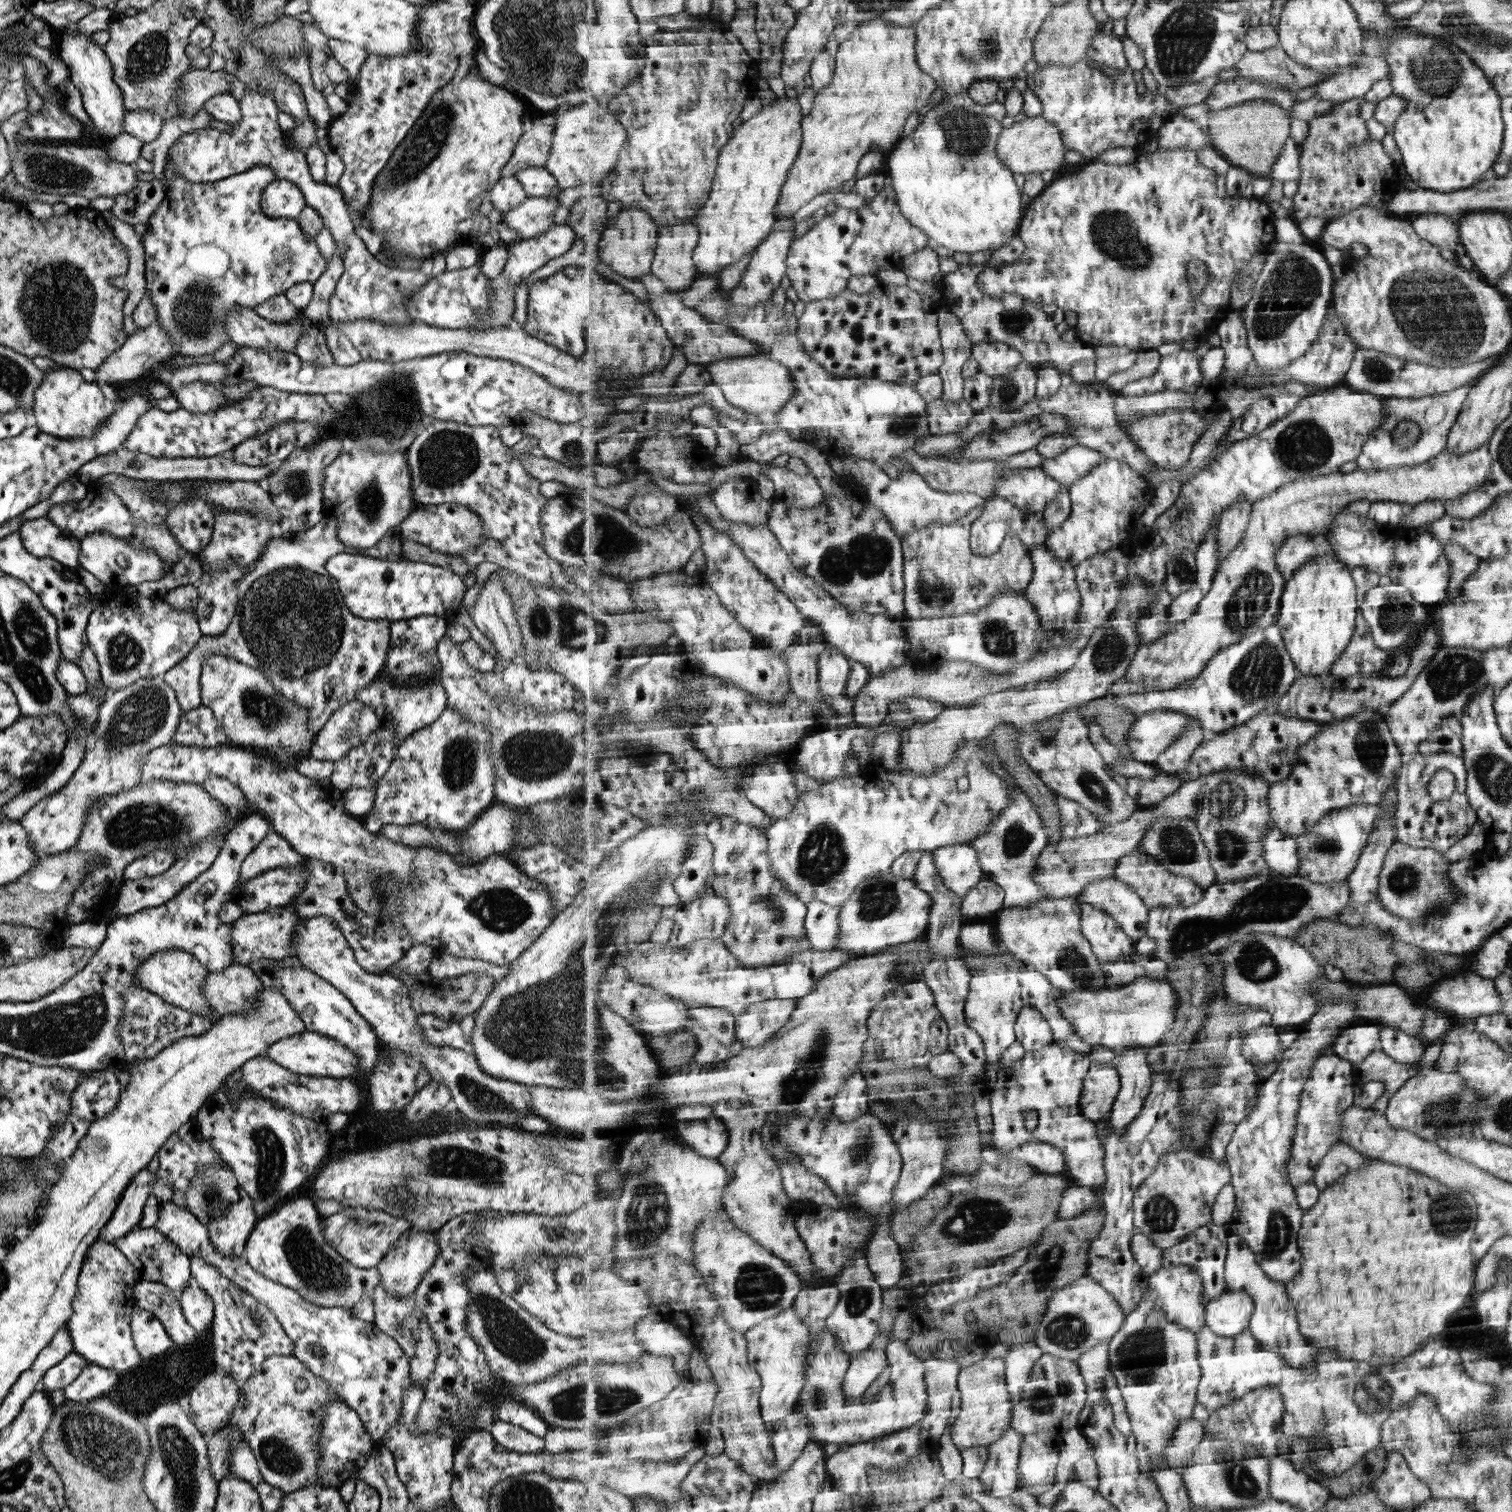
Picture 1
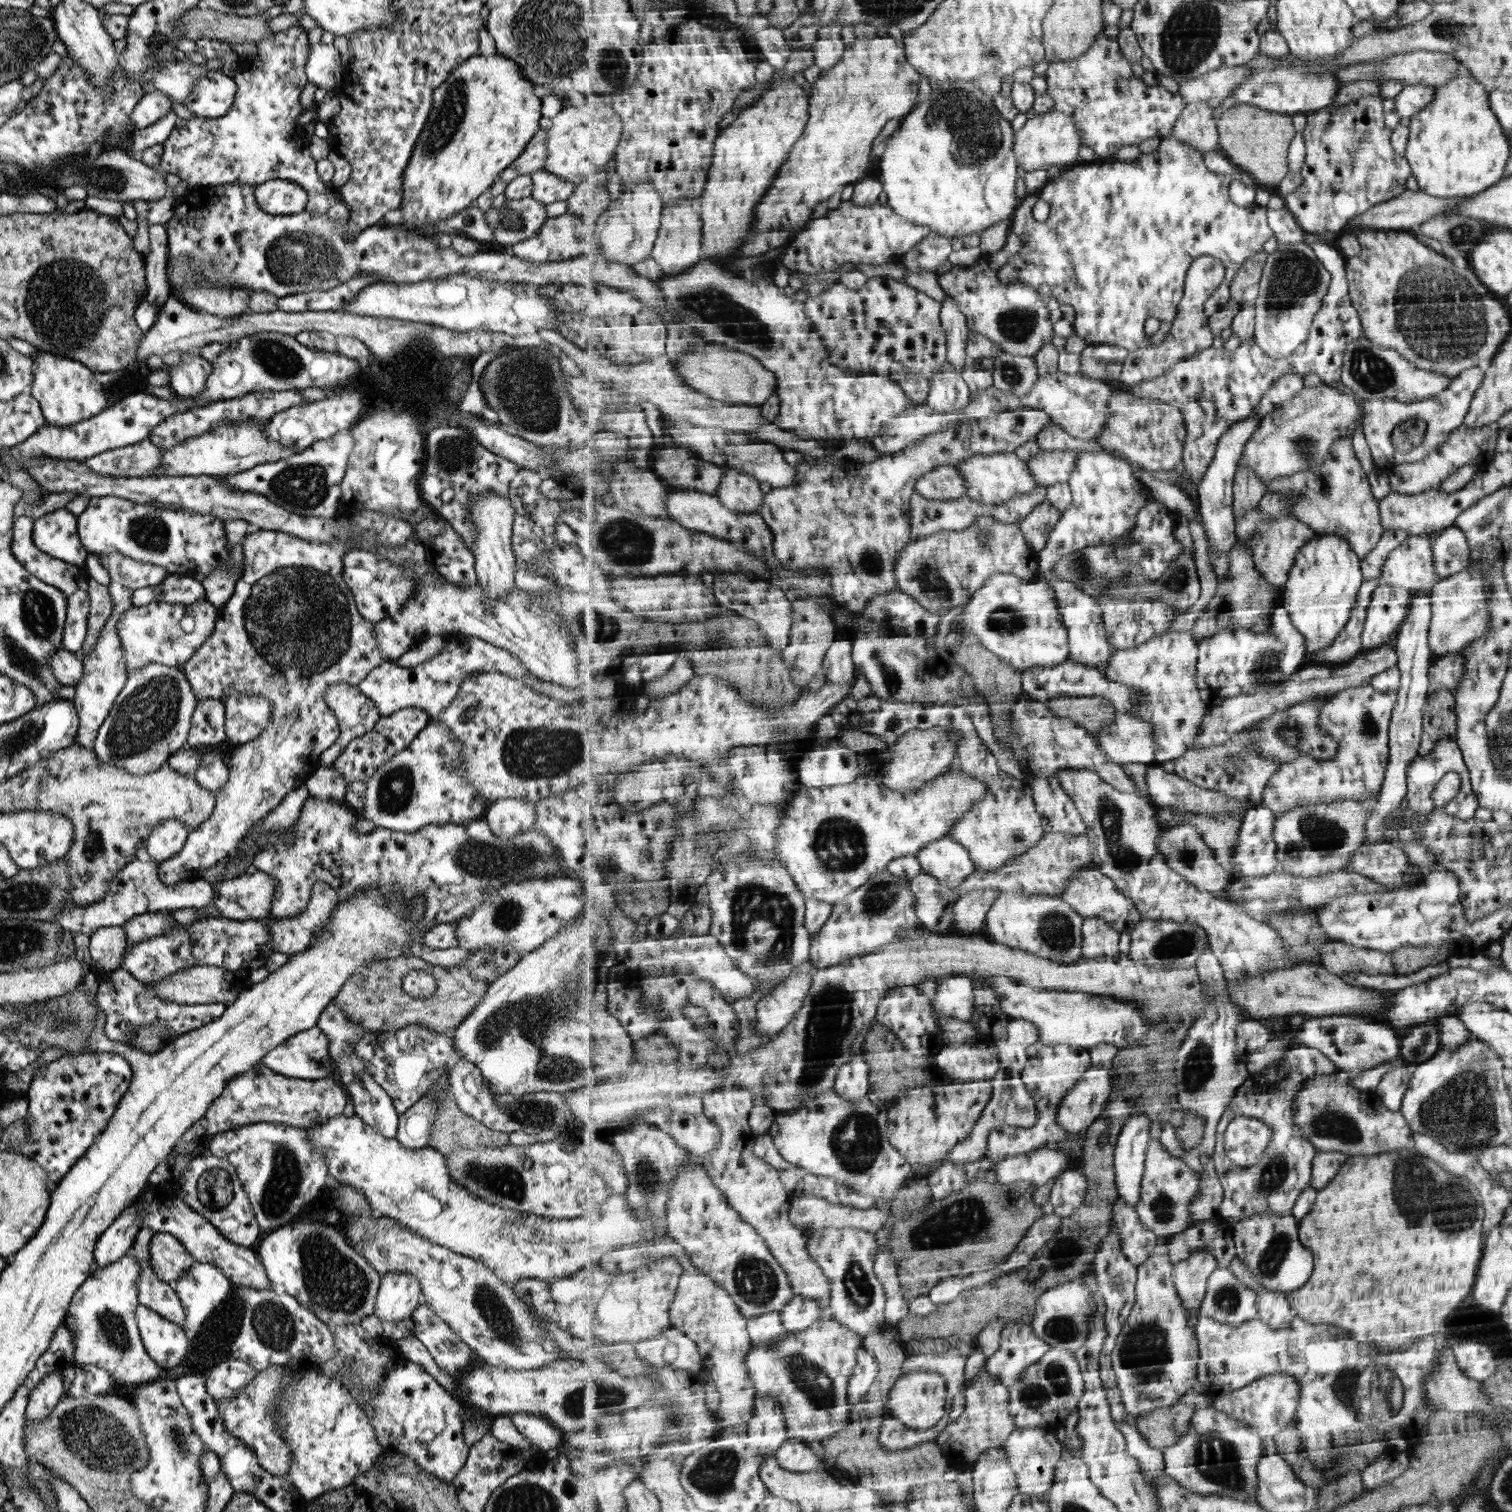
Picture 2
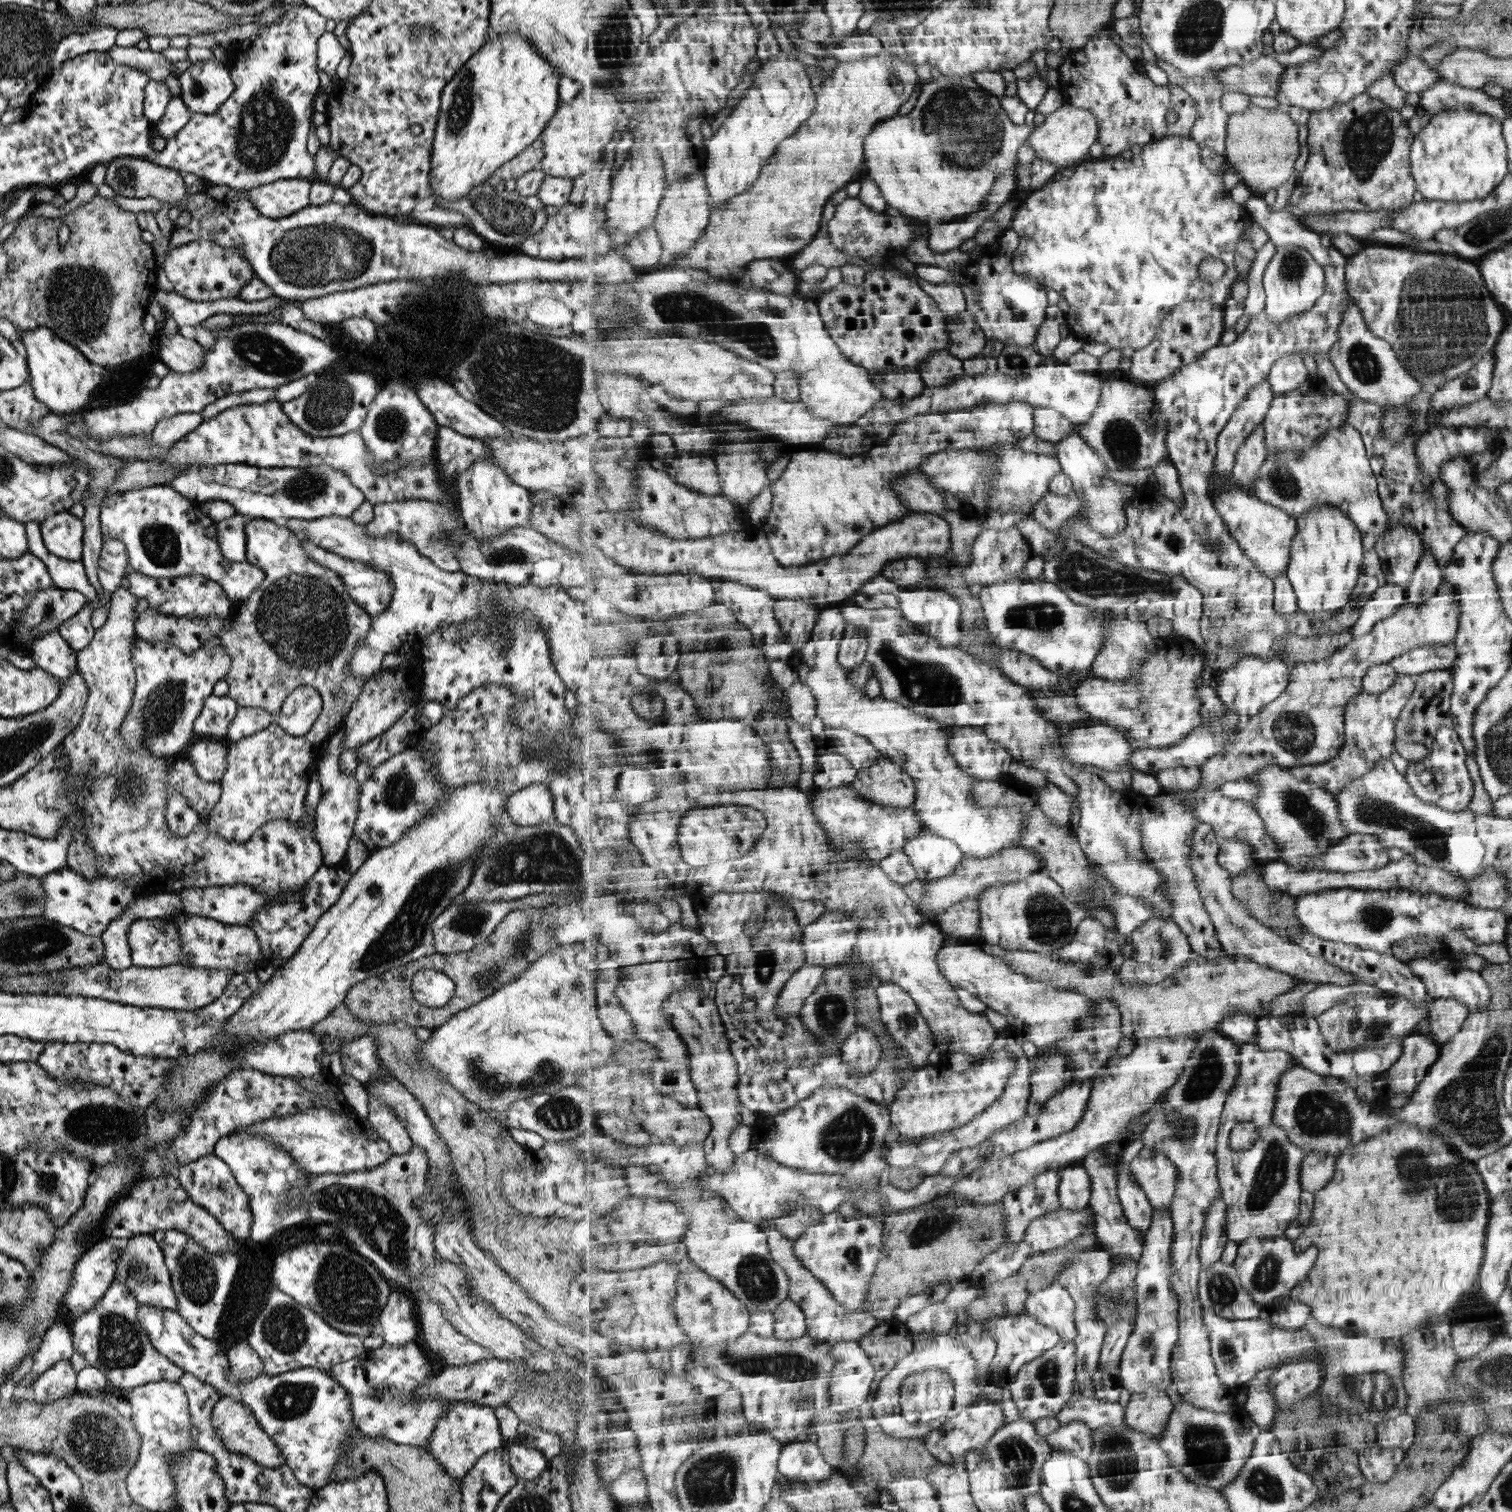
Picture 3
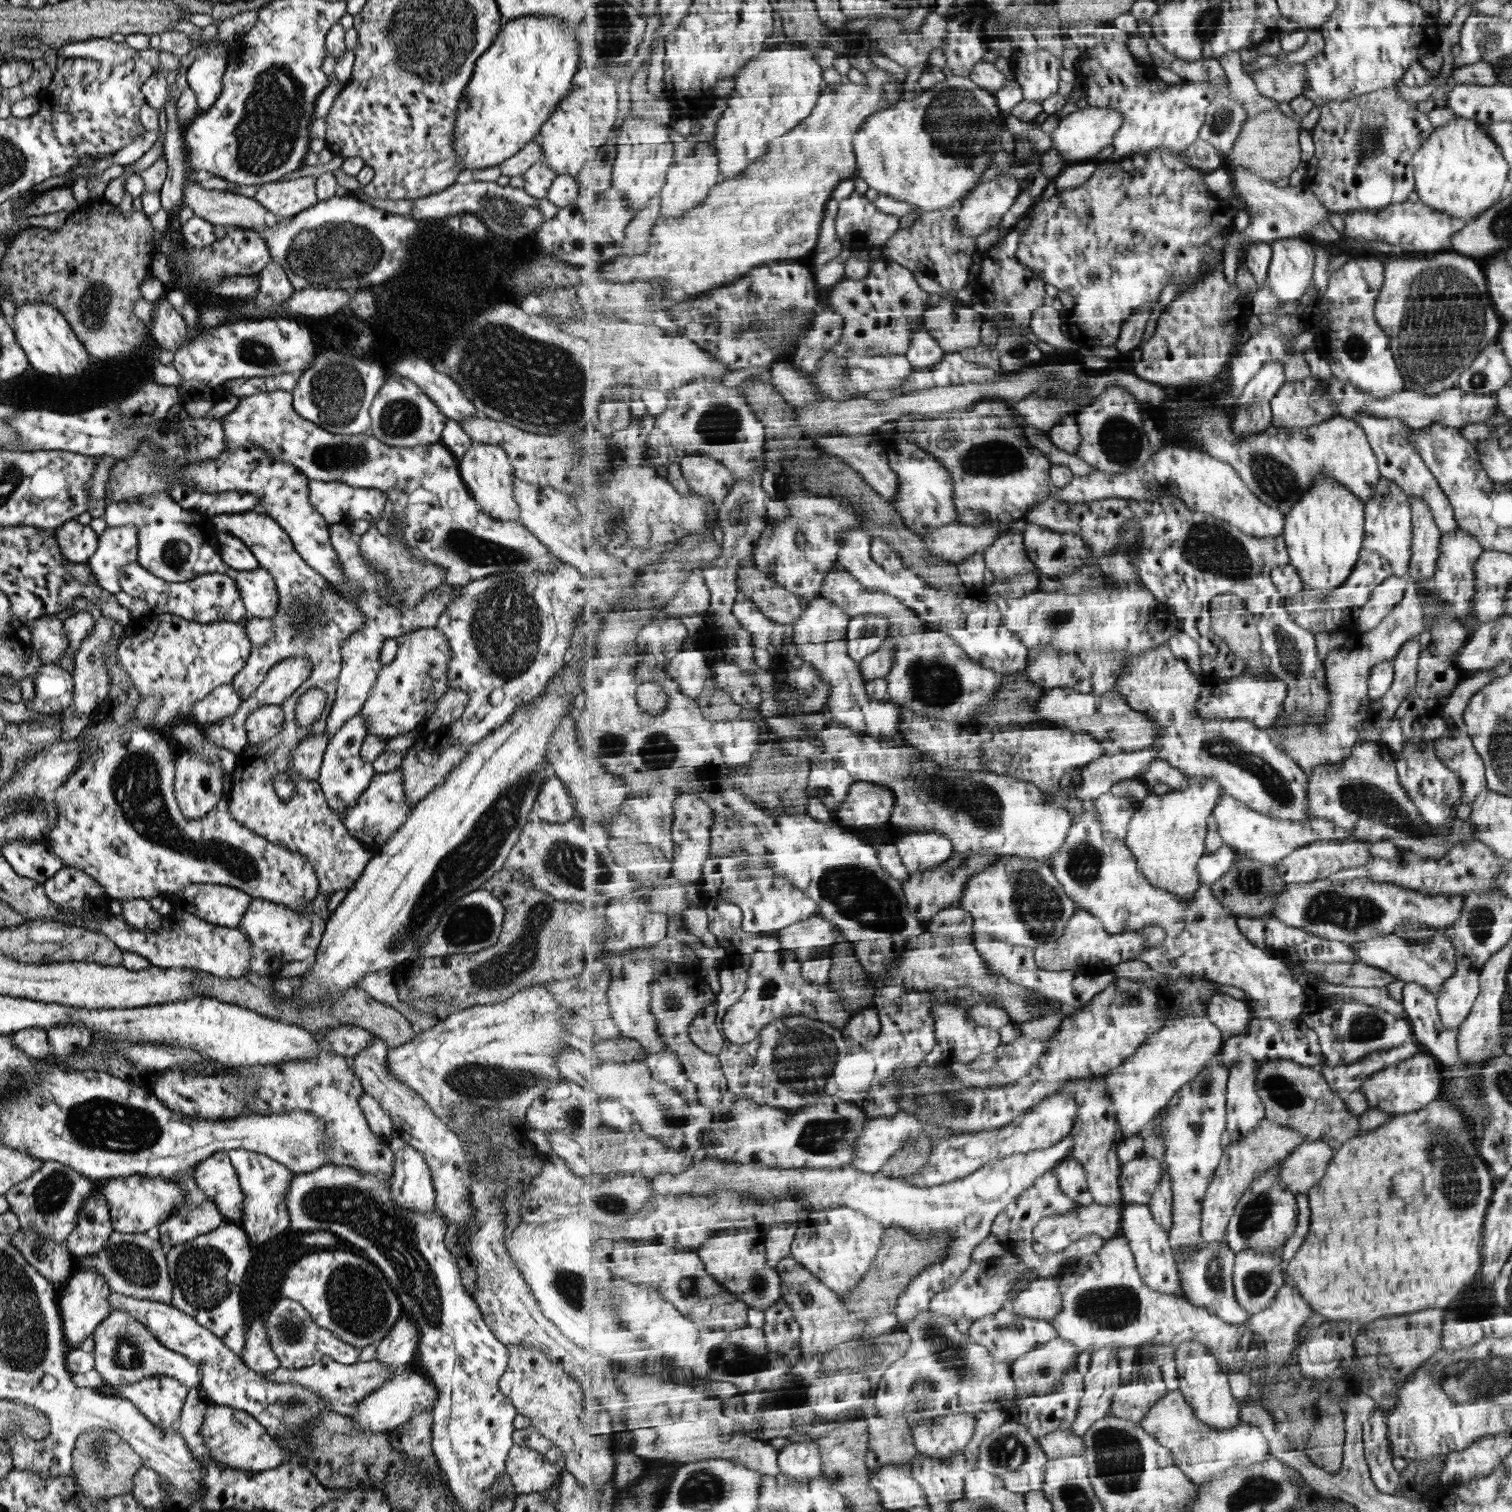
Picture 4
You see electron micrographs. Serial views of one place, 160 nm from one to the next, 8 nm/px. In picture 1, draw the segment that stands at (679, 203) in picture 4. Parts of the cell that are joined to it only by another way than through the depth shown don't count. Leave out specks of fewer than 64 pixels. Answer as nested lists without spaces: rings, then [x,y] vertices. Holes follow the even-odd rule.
[[[695,221],[686,222],[659,230],[656,259],[652,264],[652,273],[673,293],[687,291],[699,278],[694,252],[700,242],[700,232]]]

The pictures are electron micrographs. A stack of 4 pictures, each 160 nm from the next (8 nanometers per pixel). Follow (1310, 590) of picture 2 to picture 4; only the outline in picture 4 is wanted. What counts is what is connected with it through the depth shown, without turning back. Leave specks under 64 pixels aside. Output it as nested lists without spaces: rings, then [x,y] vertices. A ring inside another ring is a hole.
[[[1332,476],[1316,478],[1314,485],[1286,515],[1284,537],[1290,563],[1302,576],[1304,590],[1329,592],[1352,575],[1364,546],[1366,504]]]

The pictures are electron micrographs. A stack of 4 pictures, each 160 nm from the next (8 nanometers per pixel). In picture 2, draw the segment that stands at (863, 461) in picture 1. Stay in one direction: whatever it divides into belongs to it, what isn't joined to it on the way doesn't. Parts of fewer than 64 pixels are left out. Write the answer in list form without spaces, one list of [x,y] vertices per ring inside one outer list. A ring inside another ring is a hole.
[[[916,490],[912,497],[913,538],[929,536],[941,530],[969,528],[981,516],[981,510],[991,510],[989,504],[979,504],[969,495],[957,500],[929,500]]]

